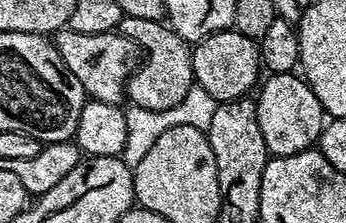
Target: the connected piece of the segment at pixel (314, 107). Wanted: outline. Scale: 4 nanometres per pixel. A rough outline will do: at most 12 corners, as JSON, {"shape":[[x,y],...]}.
{"shape":[[274,72],[255,103],[270,157],[310,151],[327,123],[293,72]]}

